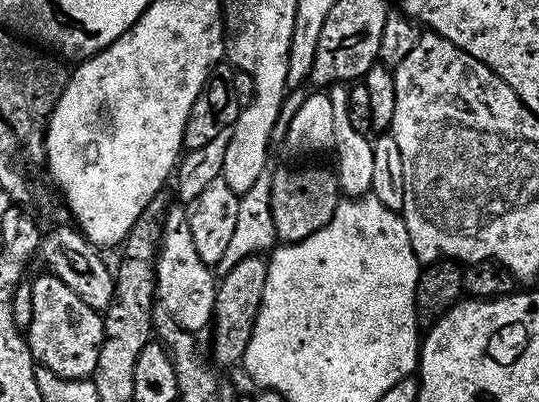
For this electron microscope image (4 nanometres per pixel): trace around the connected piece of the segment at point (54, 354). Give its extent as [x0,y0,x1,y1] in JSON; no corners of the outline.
[27,276,105,382]

